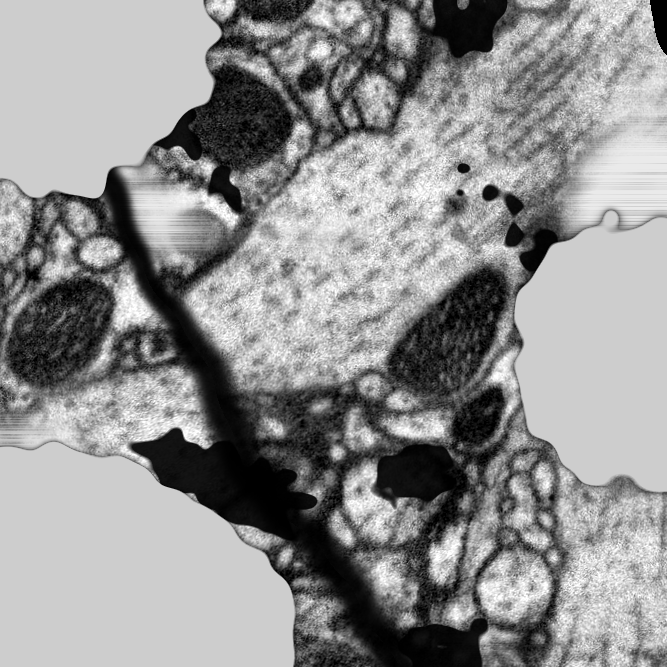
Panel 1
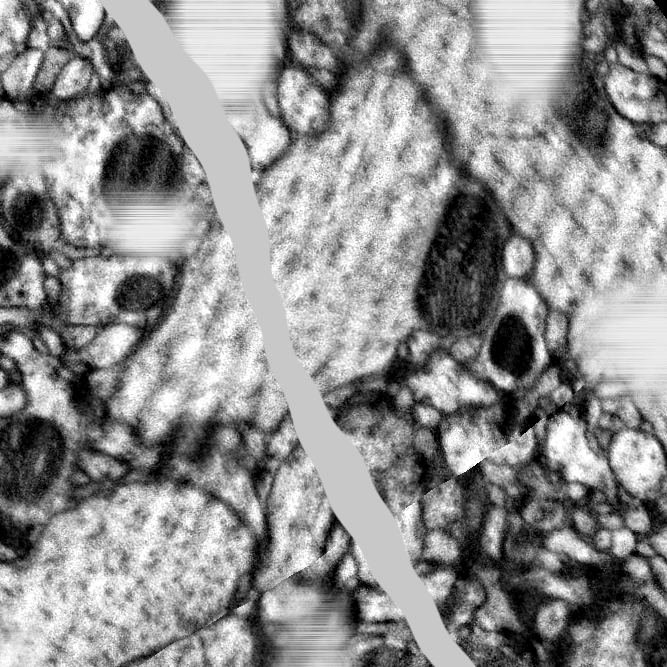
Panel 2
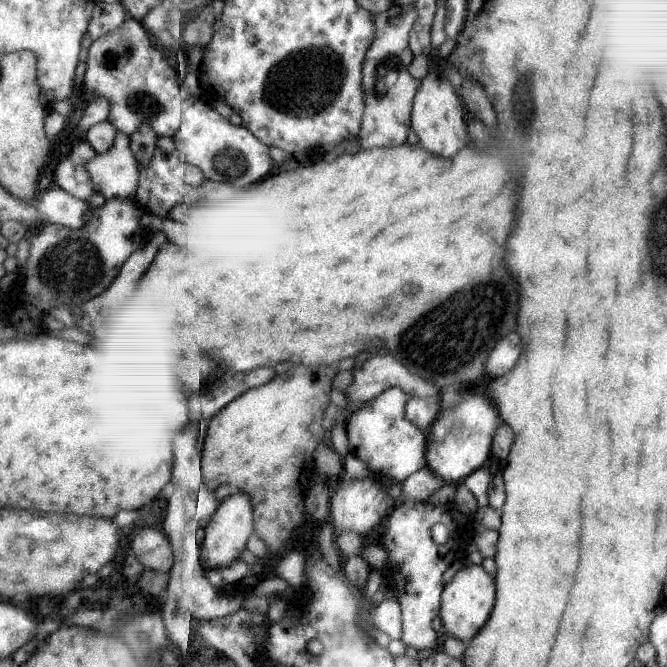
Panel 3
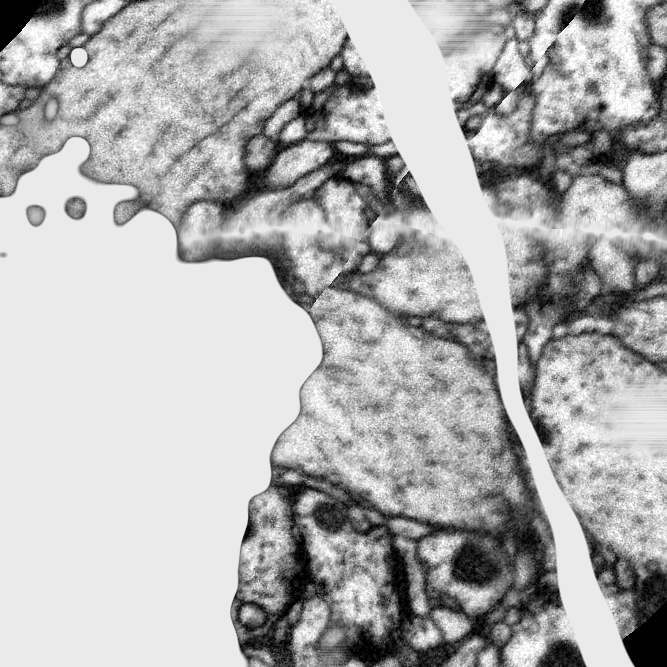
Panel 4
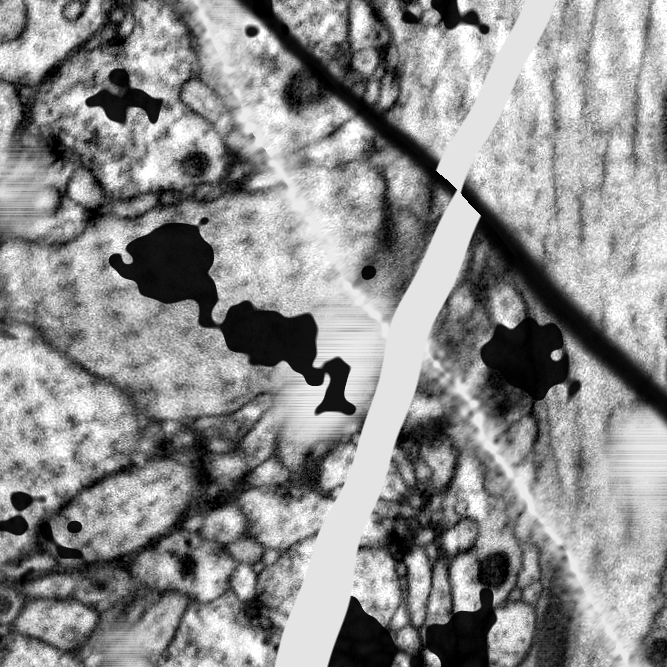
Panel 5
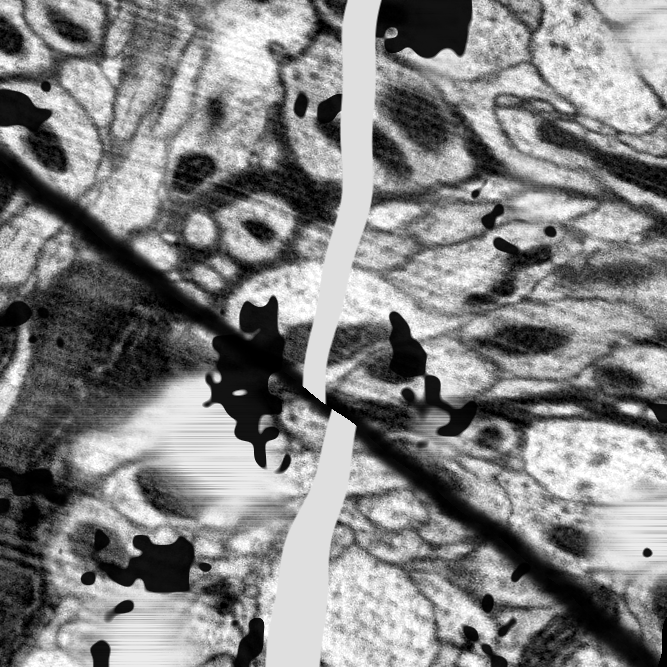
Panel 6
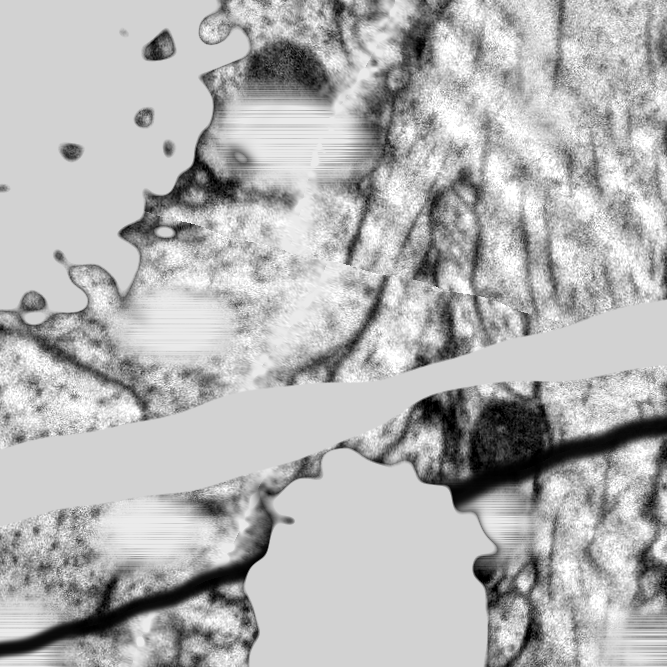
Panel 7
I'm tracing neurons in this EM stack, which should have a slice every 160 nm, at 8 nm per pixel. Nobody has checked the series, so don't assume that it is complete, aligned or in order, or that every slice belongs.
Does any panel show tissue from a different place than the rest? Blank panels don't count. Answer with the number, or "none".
6

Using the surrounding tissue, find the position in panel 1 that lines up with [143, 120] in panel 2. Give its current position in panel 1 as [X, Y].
[258, 71]

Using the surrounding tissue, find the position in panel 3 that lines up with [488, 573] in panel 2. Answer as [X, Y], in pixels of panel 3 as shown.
[278, 594]

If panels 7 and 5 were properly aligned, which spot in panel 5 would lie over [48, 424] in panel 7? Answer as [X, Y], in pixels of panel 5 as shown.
[12, 416]

